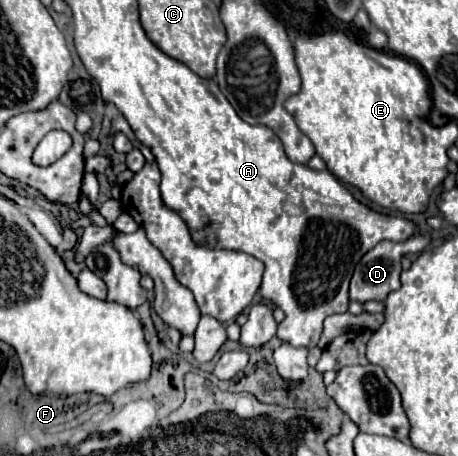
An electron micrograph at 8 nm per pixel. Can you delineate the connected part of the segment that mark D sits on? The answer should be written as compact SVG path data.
M420 234L420 236L414 236L406 242L390 242L390 240L384 240L384 242L378 242L372 250L368 250L368 254L364 254L364 258L360 258L360 262L356 264L354 268L354 274L352 274L352 280L350 280L350 300L356 300L360 304L368 302L368 300L378 300L382 302L392 290L398 290L400 288L400 258L406 254L406 252L412 252L412 250L424 250L428 244L430 244L430 234Z

